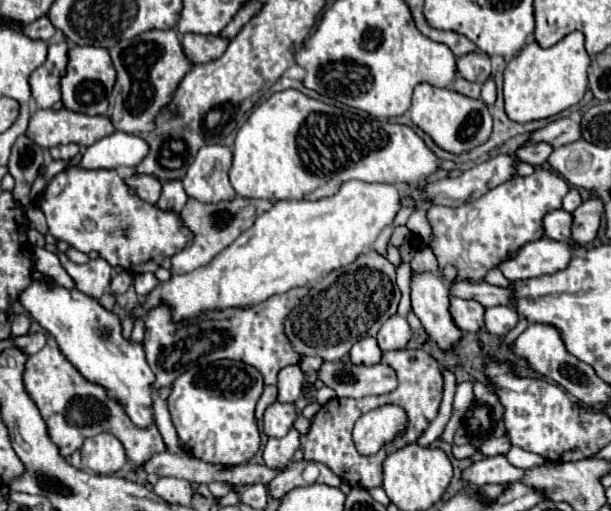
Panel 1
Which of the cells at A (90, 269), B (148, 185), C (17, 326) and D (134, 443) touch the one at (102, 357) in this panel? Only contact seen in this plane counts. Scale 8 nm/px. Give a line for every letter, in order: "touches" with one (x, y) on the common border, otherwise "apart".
A: touches (86, 293)
B: apart
C: touches (29, 315)
D: touches (97, 385)

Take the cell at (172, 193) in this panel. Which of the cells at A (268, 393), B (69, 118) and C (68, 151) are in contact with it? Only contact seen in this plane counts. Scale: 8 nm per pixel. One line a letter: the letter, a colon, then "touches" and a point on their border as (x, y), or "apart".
A: apart
B: apart
C: apart

